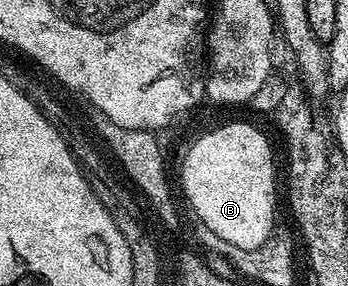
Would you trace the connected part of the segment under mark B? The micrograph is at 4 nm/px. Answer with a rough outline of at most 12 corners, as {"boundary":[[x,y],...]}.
{"boundary":[[249,124],[209,128],[185,166],[223,242],[274,235],[273,148]]}

